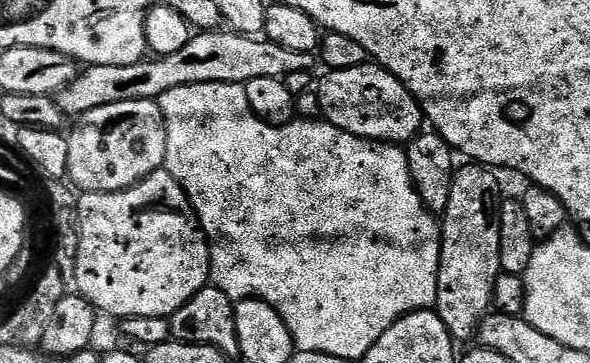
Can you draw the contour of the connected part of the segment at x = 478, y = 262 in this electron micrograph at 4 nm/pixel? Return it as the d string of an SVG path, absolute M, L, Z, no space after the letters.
M470 162L467 168L459 167L452 178L452 186L448 194L448 206L441 213L442 249L440 250L440 270L436 286L436 302L434 308L438 317L444 322L448 334L456 342L473 341L478 335L478 327L491 311L494 302L496 278L503 273L500 266L500 226L498 225L498 180L489 167Z

